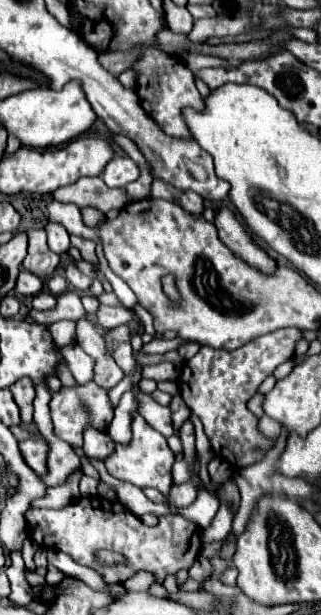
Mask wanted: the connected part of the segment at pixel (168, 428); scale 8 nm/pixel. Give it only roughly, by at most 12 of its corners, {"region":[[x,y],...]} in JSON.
{"region":[[134,389],[140,413],[156,431],[174,435],[170,407]]}

